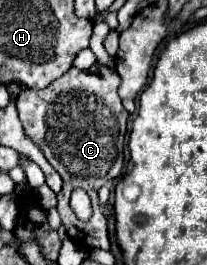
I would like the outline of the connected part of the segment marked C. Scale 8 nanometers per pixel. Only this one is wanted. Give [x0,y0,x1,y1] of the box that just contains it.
[18,64,130,248]

